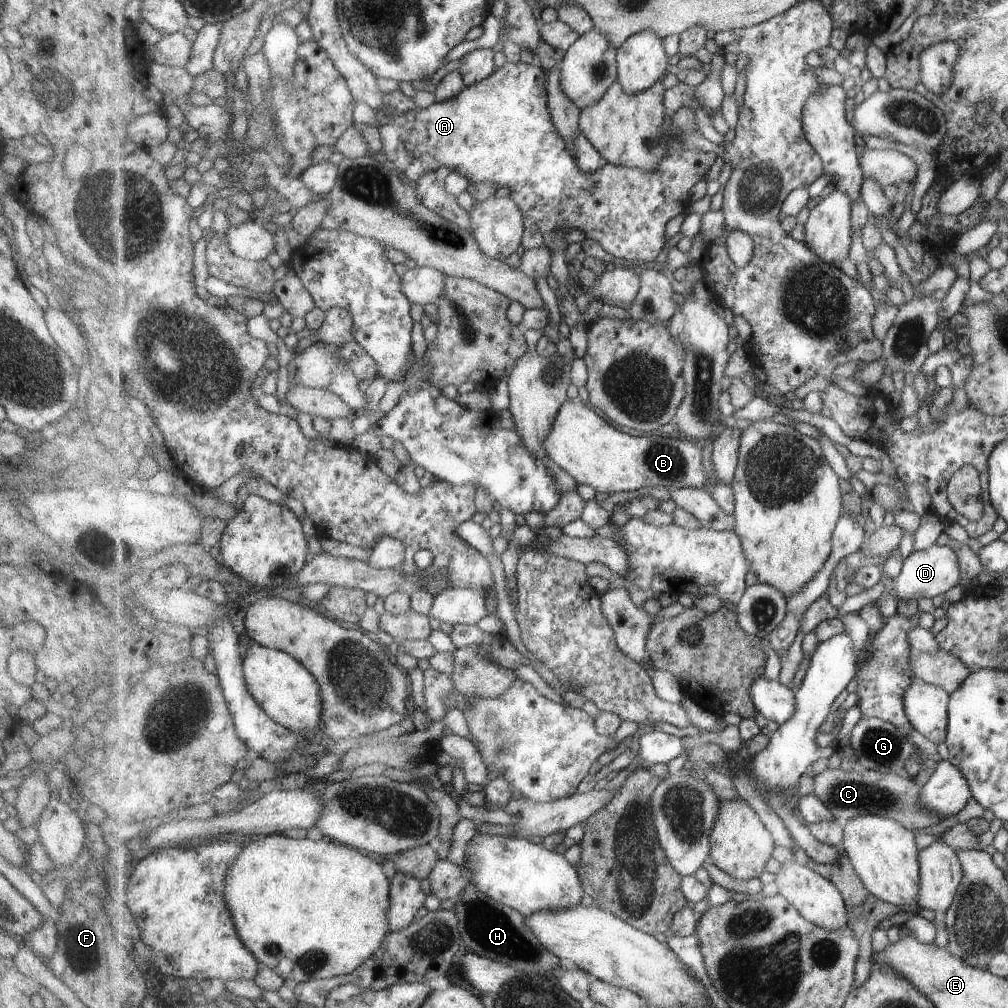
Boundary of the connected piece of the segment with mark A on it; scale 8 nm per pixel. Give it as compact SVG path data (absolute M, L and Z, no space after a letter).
M507 61L479 84L466 86L455 98L435 102L427 108L413 102L399 89L385 93L385 102L393 106L395 112L391 116L381 110L375 112L379 120L377 130L385 142L386 158L403 170L411 182L417 182L427 172L445 167L469 182L489 182L497 188L509 188L513 200L523 211L525 232L522 247L525 250L545 246L547 232L578 228L583 230L586 238L597 242L615 258L644 262L657 260L669 240L667 224L675 216L685 214L692 203L690 196L693 186L701 180L706 181L718 154L707 154L701 150L688 153L681 149L649 172L607 163L595 174L587 174L579 168L578 160L569 152L567 142L557 134L557 126L553 124L553 116L549 112L547 86L547 74L536 62L524 64L521 61Z

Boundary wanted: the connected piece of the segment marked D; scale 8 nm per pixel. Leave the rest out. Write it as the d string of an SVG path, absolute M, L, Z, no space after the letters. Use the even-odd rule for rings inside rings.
M939 541L933 543L929 548L913 552L905 560L899 575L892 580L891 596L895 600L905 602L905 600L919 600L921 597L930 597L934 601L939 601L941 596L951 588L955 588L961 582L961 564L959 556L950 545L941 545Z

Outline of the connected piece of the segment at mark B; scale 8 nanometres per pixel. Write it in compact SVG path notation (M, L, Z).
M569 399L559 410L553 430L545 440L551 458L569 473L577 483L588 484L597 492L635 492L641 488L663 486L669 493L682 488L709 492L727 514L735 514L734 484L723 484L714 472L713 482L703 468L701 442L678 435L660 433L649 436L629 436L617 428L585 400Z

